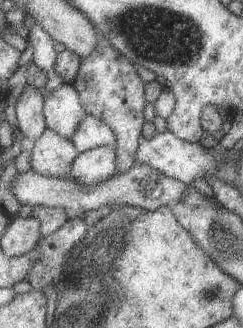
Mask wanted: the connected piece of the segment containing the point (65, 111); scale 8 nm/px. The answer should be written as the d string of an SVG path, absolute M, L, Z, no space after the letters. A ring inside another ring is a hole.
M65 83L63 88L47 92L45 96L47 96L45 112L49 129L73 141L73 136L81 126L81 120L89 116L85 106L81 104L81 92L76 85Z

